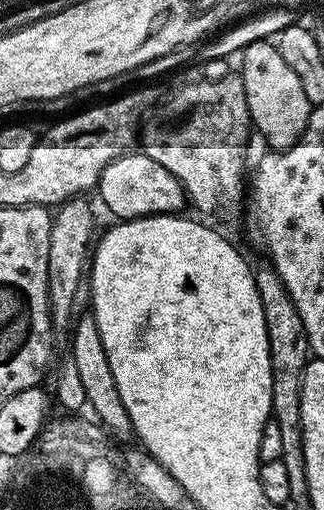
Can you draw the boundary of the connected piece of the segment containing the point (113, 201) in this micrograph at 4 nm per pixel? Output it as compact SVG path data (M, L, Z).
M131 150L116 158L102 171L98 179L97 195L102 195L106 208L115 221L135 220L141 216L173 216L187 207L188 201L182 184L160 162L152 162L141 150Z

